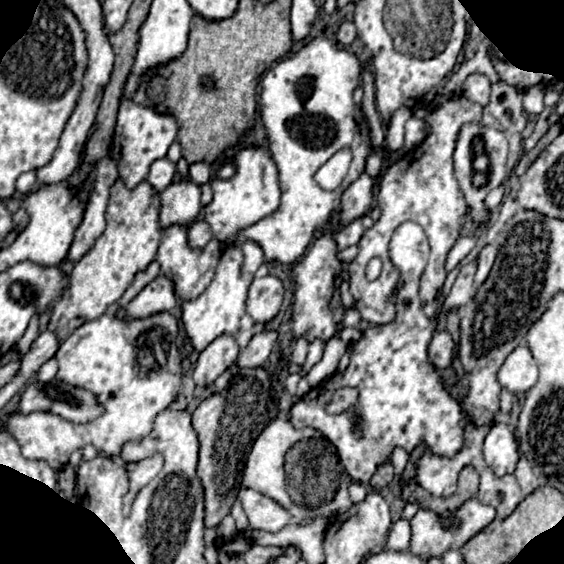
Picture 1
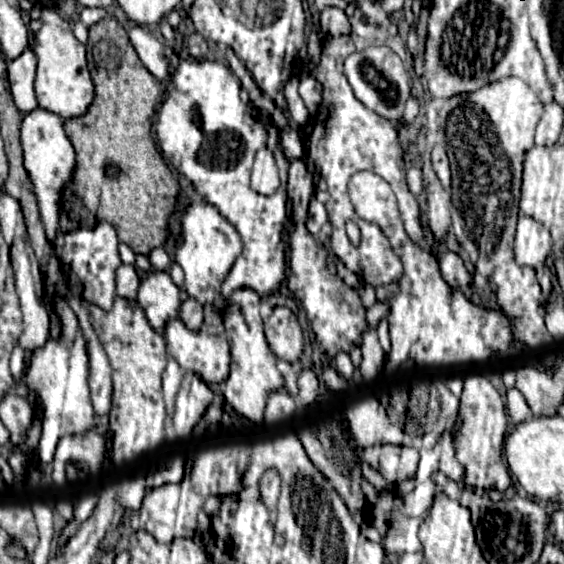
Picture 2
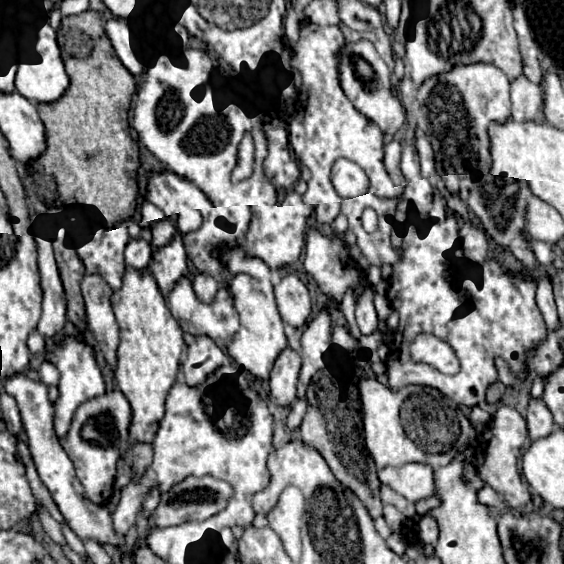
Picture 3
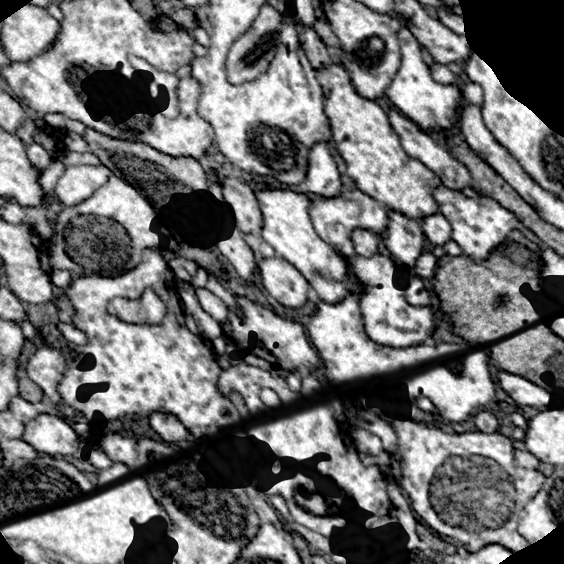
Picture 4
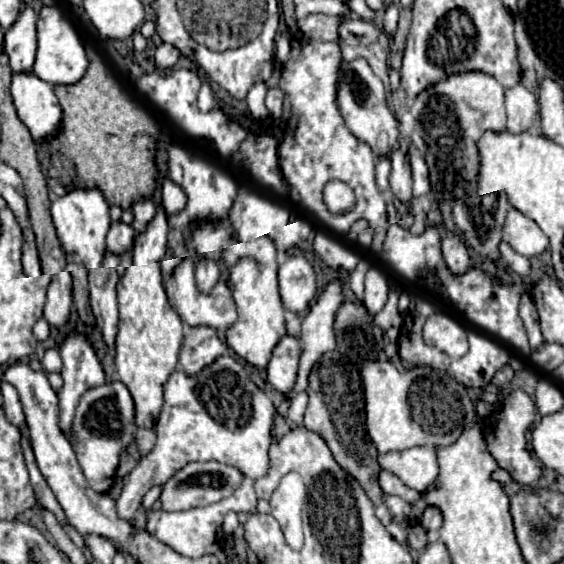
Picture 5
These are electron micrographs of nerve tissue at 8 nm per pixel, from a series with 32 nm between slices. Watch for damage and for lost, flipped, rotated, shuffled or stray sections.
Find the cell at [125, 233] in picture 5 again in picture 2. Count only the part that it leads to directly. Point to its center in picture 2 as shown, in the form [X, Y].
[127, 283]

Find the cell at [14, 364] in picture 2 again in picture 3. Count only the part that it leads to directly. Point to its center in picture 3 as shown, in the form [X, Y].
[36, 343]

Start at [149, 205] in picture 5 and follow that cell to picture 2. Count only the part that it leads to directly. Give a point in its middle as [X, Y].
[159, 260]

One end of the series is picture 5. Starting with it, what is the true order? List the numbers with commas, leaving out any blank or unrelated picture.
5, 3, 4, 1, 2

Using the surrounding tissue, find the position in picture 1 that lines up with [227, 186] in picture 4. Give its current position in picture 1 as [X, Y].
[205, 376]

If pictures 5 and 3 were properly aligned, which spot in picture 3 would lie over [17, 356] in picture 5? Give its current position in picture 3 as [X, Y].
[15, 368]

